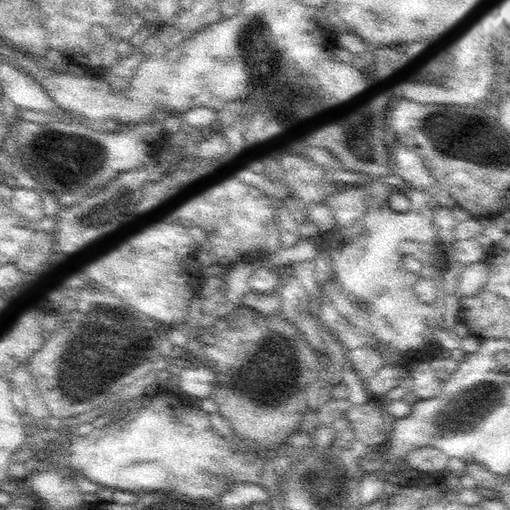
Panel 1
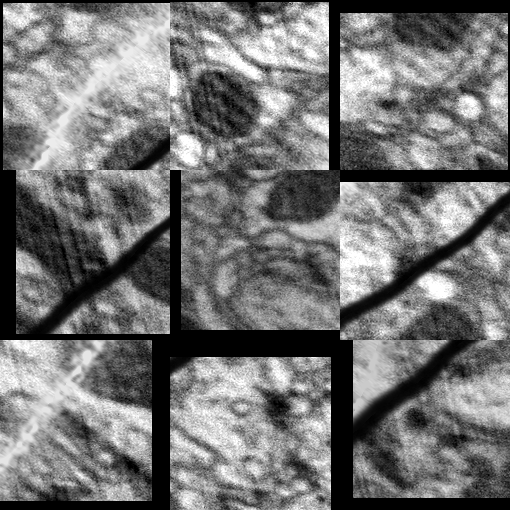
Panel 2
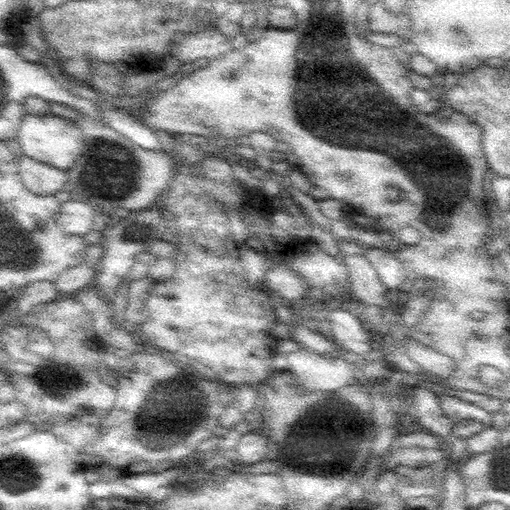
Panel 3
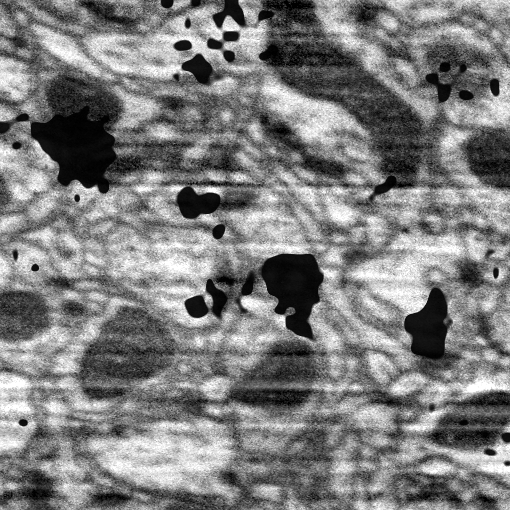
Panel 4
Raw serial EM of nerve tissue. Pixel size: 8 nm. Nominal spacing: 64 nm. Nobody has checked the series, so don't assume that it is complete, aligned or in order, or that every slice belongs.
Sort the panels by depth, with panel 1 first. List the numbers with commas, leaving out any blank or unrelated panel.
1, 4, 2, 3

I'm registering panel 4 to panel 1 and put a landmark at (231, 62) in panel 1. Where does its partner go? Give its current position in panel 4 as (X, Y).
(261, 29)

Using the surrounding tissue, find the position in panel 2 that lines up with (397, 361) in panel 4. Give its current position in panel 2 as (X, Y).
(209, 500)

